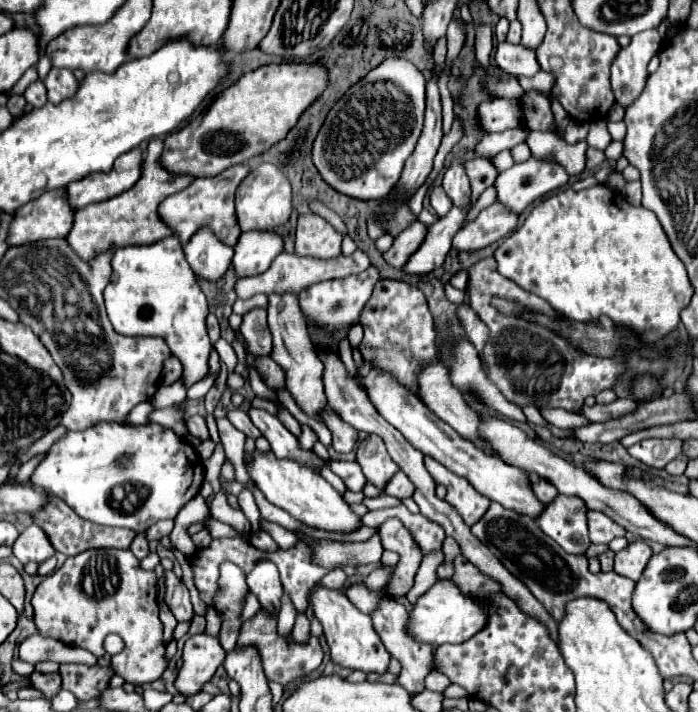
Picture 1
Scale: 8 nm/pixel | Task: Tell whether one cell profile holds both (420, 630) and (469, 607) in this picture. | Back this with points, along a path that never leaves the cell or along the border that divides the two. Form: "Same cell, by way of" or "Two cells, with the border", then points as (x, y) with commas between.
Same cell, by way of (455, 611)

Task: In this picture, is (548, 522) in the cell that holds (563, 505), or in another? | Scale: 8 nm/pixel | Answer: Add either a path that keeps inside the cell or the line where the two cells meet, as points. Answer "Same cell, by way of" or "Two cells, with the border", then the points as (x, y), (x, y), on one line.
Same cell, by way of (552, 513)

